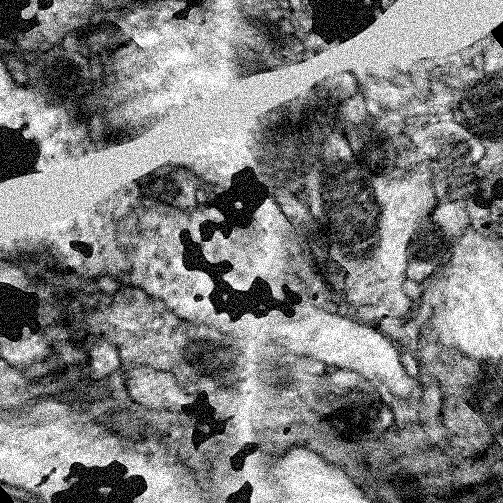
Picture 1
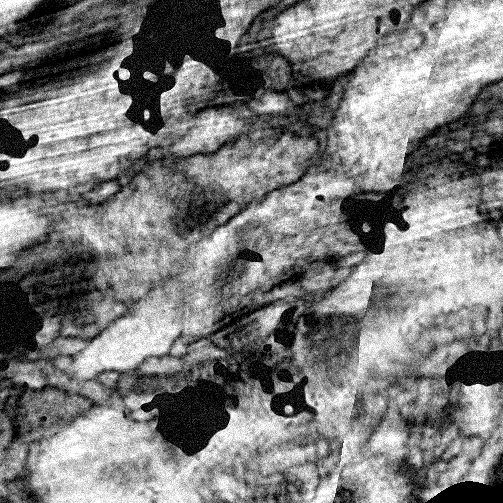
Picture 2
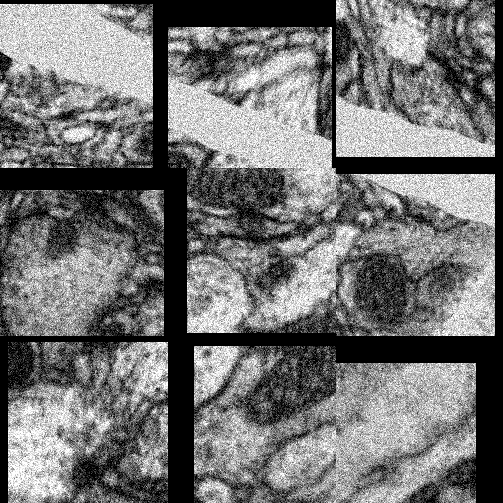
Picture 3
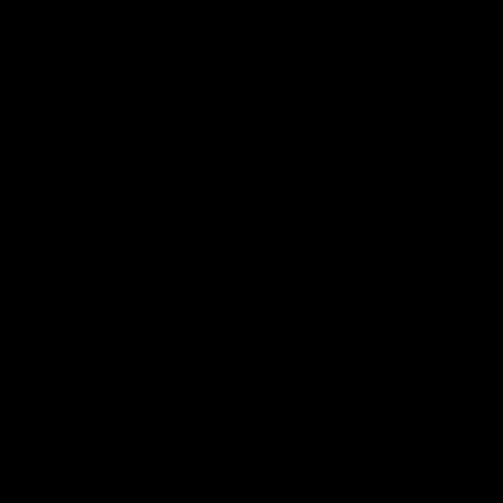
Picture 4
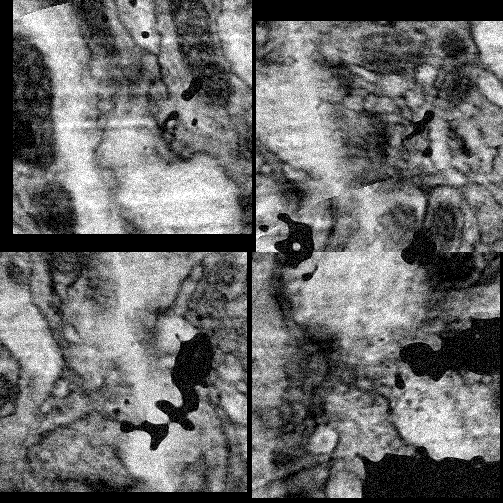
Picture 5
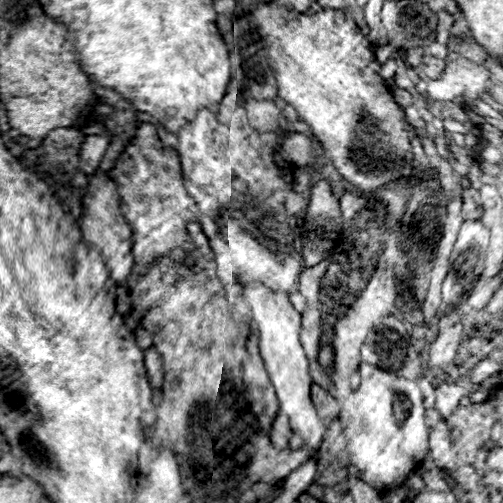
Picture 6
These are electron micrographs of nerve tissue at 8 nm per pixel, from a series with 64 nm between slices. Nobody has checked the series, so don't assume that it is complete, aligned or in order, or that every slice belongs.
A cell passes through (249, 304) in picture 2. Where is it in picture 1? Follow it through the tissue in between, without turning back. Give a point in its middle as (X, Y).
(312, 283)

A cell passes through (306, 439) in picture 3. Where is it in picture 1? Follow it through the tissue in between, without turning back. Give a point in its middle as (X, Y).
(153, 388)

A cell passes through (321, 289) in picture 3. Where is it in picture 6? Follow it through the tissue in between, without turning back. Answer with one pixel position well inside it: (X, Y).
(279, 324)

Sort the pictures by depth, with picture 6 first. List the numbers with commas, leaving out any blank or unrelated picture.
6, 2, 1, 5, 3

